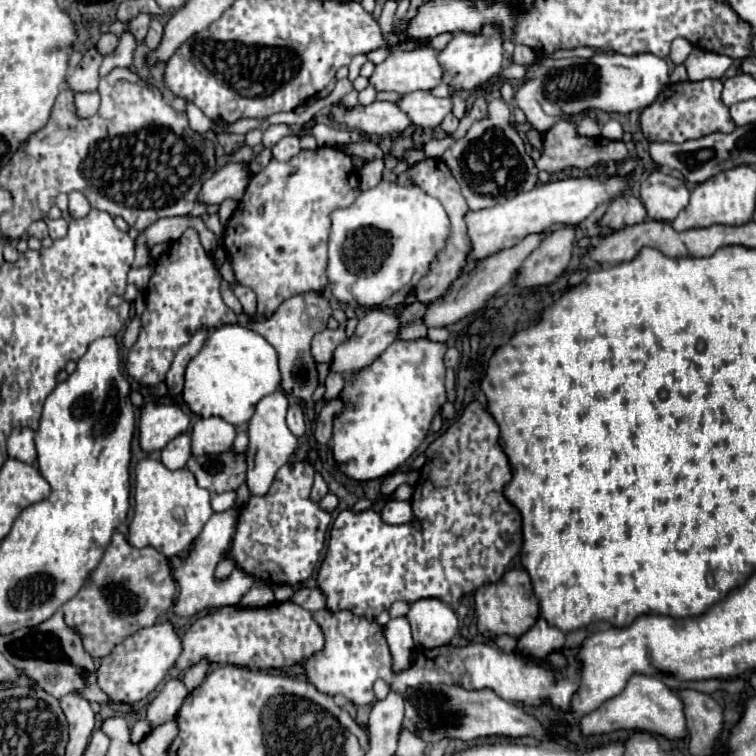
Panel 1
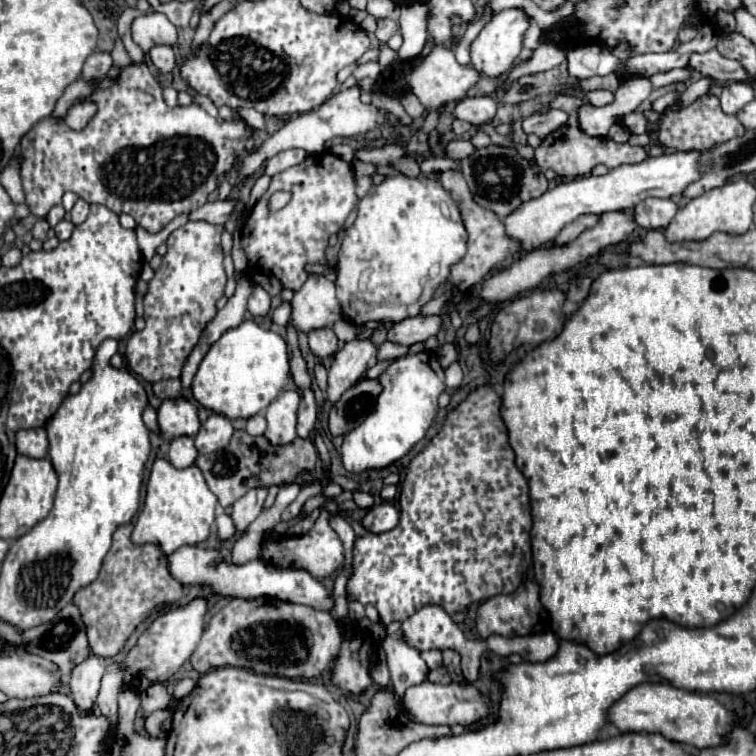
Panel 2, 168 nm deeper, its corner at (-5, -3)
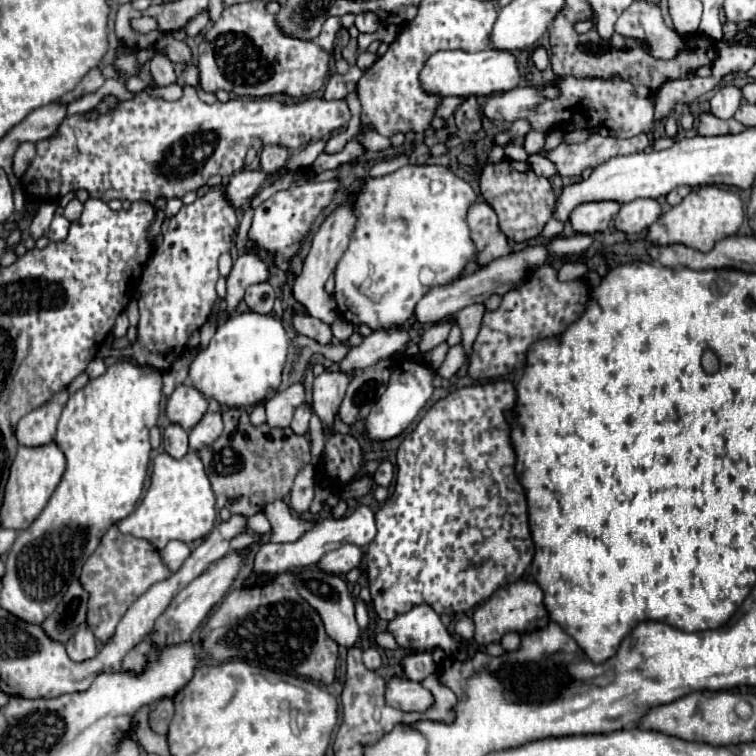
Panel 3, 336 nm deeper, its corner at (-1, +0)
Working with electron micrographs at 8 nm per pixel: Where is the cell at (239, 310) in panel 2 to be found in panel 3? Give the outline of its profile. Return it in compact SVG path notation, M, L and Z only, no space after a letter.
M247 251L237 257L233 263L231 275L227 277L227 307L233 311L243 299L243 293L249 285L269 279L269 263L261 259L257 251Z

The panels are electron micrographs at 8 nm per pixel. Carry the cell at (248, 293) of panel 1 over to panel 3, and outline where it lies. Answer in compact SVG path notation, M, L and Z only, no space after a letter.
M271 283L251 285L245 291L245 303L255 313L271 313L275 303L275 289L271 287Z

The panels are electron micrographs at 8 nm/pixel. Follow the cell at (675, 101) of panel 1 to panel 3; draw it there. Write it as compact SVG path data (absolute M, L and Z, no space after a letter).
M703 113L701 119L699 119L699 127L697 127L697 133L699 135L729 135L729 133L741 133L745 127L735 121L735 119L717 119L715 115L711 113Z

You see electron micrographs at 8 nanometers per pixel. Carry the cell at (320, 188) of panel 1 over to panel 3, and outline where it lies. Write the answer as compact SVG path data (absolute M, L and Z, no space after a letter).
M307 177L299 179L295 185L291 185L287 191L279 191L271 195L267 201L263 201L253 215L253 225L249 229L249 237L255 241L259 249L265 249L275 255L275 263L281 269L287 269L287 261L295 257L301 239L309 231L311 223L317 219L317 215L331 203L335 191L339 189L337 179L323 181L323 183L311 183Z

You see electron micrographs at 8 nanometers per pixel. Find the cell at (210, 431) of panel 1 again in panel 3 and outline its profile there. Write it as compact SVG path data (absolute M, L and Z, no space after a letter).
M205 413L205 417L189 431L189 447L199 451L201 447L213 445L213 441L223 431L221 413Z

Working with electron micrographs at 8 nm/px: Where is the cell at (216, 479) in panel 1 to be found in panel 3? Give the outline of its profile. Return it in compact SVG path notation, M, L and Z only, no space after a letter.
M233 407L223 411L223 433L209 445L199 449L199 457L211 479L217 507L225 507L235 515L255 515L275 499L285 499L293 487L295 475L311 463L311 443L303 435L295 435L289 427L255 427L249 421L249 411Z

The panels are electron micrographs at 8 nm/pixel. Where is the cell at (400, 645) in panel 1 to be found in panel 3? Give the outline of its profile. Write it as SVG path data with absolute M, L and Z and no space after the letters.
M411 653L403 659L403 669L405 669L405 675L411 679L411 681L423 681L427 675L431 675L437 665L431 657L431 653Z

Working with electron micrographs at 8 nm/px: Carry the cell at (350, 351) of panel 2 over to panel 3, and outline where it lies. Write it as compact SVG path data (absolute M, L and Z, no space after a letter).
M335 371L335 373L323 373L315 377L313 383L313 411L321 419L323 433L331 431L331 425L335 421L335 415L339 411L339 405L343 401L345 389L349 385L349 375Z

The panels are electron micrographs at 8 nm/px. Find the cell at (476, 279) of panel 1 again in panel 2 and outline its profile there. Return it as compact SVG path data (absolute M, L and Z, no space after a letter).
M413 316L405 318L389 328L389 340L395 344L411 346L415 342L425 342L431 336L437 336L443 326L441 316Z

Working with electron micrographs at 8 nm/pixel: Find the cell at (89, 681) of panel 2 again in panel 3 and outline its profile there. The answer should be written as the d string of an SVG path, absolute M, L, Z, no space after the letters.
M81 623L81 627L77 627L77 631L73 633L73 639L69 639L69 643L65 643L67 647L67 655L73 661L85 661L97 655L97 645L95 645L95 637L91 633L91 629L87 627L87 623Z

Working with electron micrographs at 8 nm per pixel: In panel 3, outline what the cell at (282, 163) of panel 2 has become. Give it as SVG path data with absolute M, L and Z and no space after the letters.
M269 145L269 147L263 147L259 159L261 159L261 169L265 173L273 173L275 169L279 169L287 163L289 151L281 145Z

